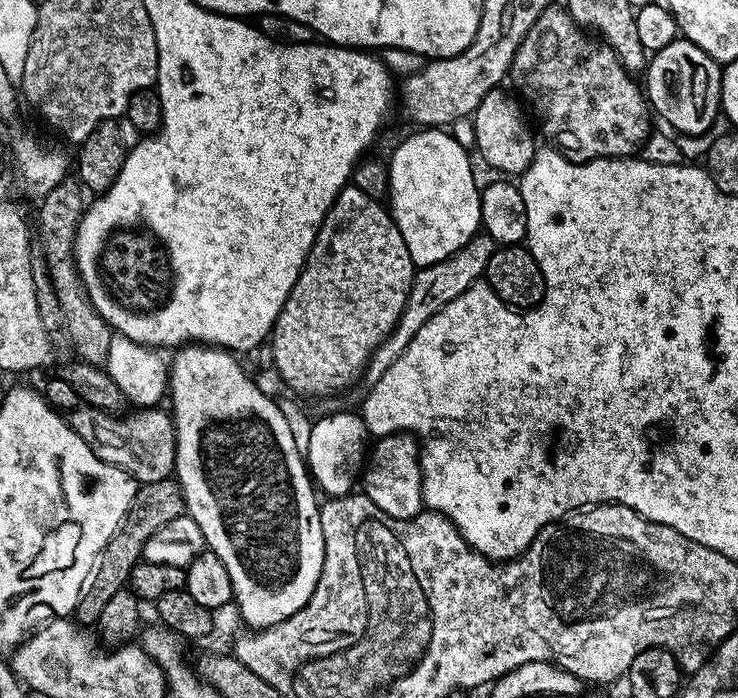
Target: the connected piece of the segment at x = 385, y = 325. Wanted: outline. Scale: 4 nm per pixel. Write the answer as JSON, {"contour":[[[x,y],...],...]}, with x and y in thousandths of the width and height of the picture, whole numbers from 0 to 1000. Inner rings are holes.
{"contour":[[[467,266],[439,308],[415,375],[366,477],[374,533],[402,569],[450,567],[454,562],[469,560],[481,544],[492,540],[499,514],[542,460],[560,394],[556,358],[530,302],[516,288],[491,278],[491,272]]]}

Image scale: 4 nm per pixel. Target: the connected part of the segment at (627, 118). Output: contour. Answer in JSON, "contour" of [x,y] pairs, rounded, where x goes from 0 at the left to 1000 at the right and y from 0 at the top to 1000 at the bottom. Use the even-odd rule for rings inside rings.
{"contour":[[[757,9],[738,14],[729,32],[718,37],[713,54],[707,54],[696,77],[691,105],[691,120],[705,126],[703,136],[721,148],[732,170],[732,183],[743,199],[738,202],[779,235],[793,235],[797,229],[851,226],[869,216],[869,208],[885,188],[885,168],[874,128],[869,122],[866,126],[856,115],[860,115],[858,105],[840,93],[829,67],[793,44],[771,17]]]}

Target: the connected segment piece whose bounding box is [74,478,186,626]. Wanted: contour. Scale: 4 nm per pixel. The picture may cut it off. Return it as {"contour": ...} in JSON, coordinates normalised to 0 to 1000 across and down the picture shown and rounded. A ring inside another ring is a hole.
{"contour":[[[229,685],[220,691],[190,693],[186,698],[184,712],[173,735],[168,738],[168,745],[163,749],[163,759],[152,766],[149,777],[144,777],[127,815],[127,824],[117,847],[110,852],[108,864],[103,868],[100,883],[110,895],[129,895],[134,890],[140,871],[144,870],[144,862],[149,862],[154,851],[169,847],[176,828],[176,817],[182,817],[182,811],[190,807],[203,765],[225,754],[225,748],[236,748],[236,742],[251,738],[251,734],[249,711],[237,686]]]}

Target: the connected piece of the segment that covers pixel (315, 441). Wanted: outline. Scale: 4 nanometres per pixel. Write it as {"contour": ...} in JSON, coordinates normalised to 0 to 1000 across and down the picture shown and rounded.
{"contour":[[[453,590],[425,607],[416,615],[415,663],[427,698],[444,713],[470,711],[484,698],[485,683],[496,660],[496,643],[501,636],[501,620],[493,607],[492,595]]]}

